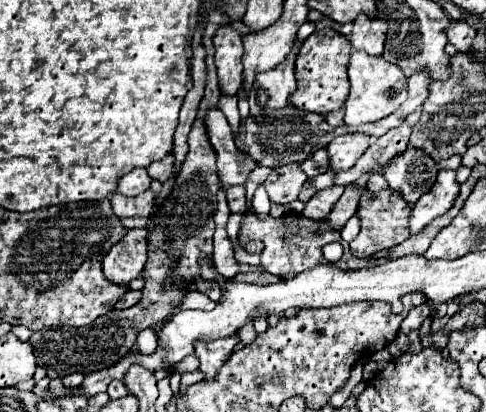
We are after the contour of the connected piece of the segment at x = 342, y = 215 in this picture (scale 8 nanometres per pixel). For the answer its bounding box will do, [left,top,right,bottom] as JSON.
[326,188,364,230]

